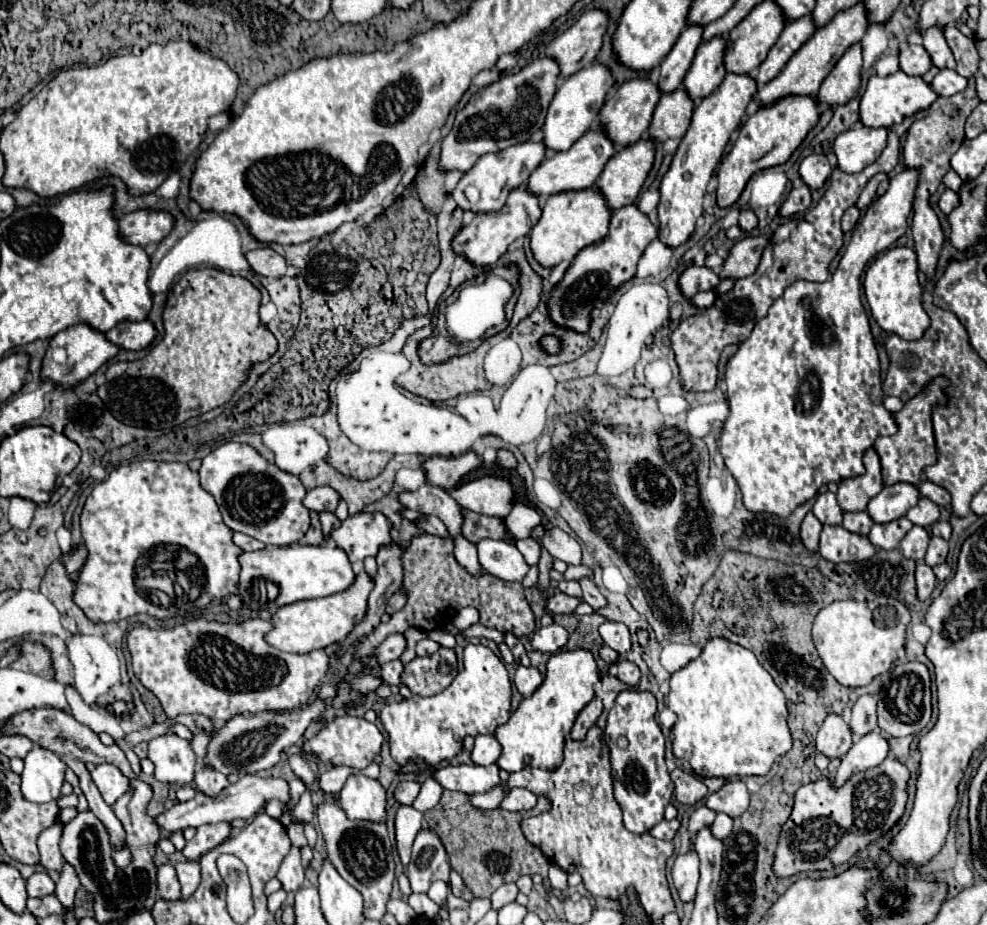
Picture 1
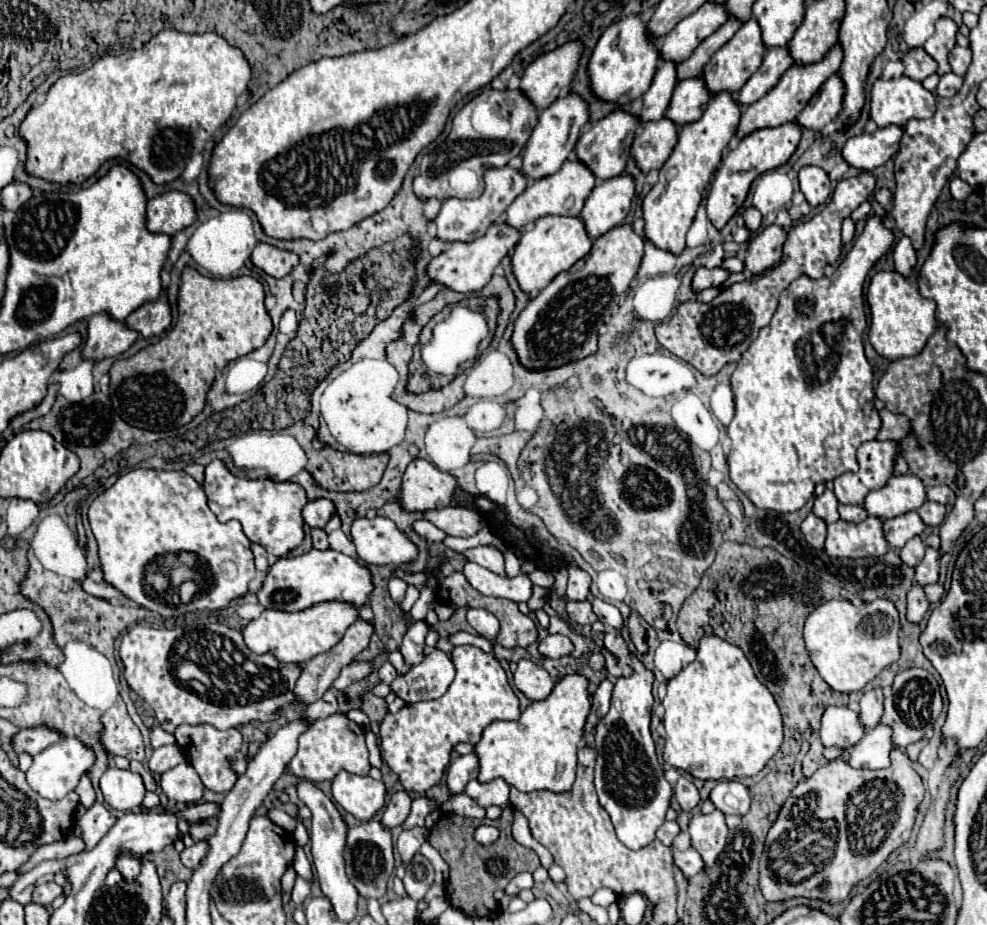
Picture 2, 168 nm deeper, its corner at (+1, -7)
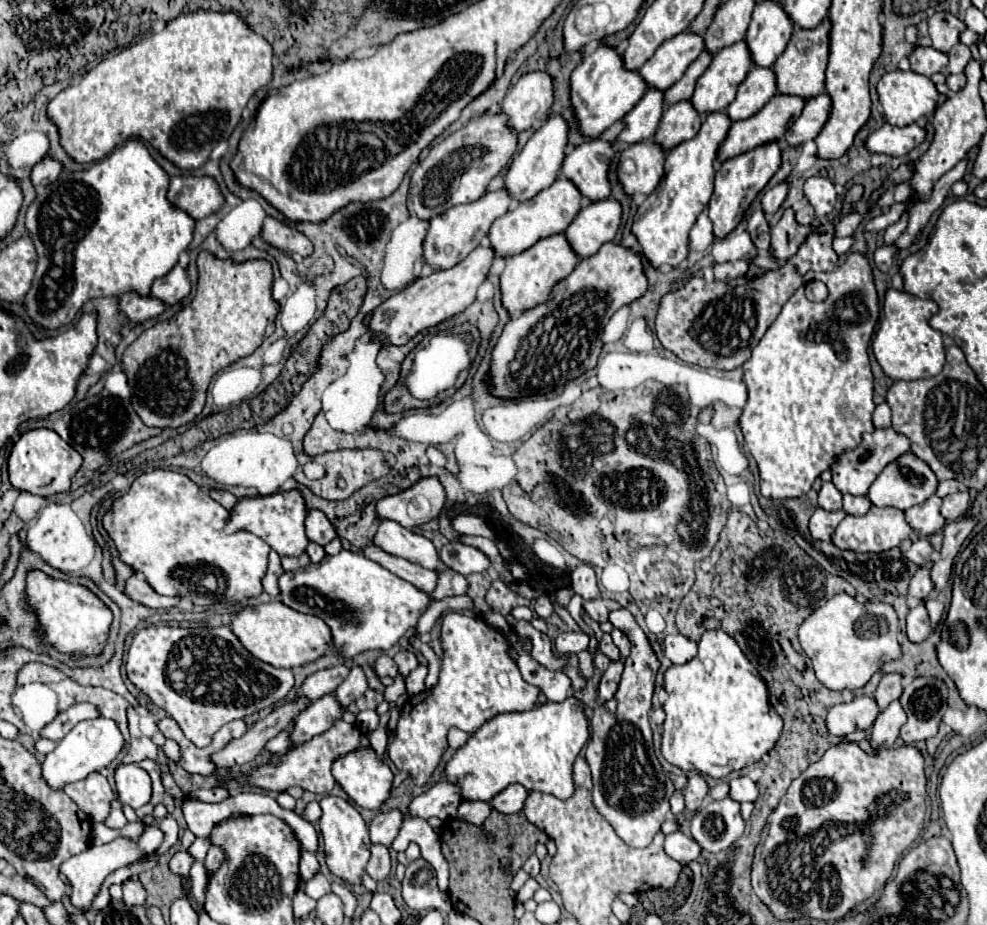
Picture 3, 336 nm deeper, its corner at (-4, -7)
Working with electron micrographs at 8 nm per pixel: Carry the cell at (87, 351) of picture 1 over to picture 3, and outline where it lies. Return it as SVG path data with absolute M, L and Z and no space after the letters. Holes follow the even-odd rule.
M135 291L123 293L119 307L127 315L127 319L135 323L143 323L145 319L157 317L167 309L167 305L161 299L155 299L153 295L139 295Z

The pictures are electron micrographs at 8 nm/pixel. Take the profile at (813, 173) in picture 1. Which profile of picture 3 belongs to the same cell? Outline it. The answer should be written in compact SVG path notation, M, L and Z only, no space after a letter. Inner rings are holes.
M811 177L805 181L805 197L809 199L809 203L813 205L815 209L815 215L821 219L821 217L827 217L833 207L835 207L835 201L837 201L837 193L835 193L835 187L829 179L825 177Z

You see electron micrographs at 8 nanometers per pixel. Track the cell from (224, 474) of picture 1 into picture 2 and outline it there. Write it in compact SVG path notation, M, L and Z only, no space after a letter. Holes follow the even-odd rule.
M214 459L206 465L202 489L208 499L208 507L224 523L230 519L240 521L244 535L262 545L270 555L284 557L296 549L304 539L302 507L308 503L306 493L298 483L274 483L272 479L250 479L234 475L222 459Z

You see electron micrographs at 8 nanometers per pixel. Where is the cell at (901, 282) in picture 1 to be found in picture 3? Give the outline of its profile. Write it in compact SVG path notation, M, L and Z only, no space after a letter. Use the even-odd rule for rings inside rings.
M889 289L885 293L883 303L883 321L879 323L879 331L873 339L873 355L881 365L883 373L895 381L905 379L931 379L935 377L945 365L945 345L943 335L929 327L931 315L939 311L935 301L921 301L919 297Z

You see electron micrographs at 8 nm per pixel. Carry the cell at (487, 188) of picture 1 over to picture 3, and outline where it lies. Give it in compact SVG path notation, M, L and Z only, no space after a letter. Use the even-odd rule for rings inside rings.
M505 189L493 191L473 203L467 205L455 205L449 211L445 211L443 215L435 217L429 221L429 229L427 235L423 239L423 257L425 263L433 267L433 271L443 271L443 269L451 269L457 263L461 263L475 247L481 245L481 239L485 239L491 223L505 215L507 209L511 205L511 197Z

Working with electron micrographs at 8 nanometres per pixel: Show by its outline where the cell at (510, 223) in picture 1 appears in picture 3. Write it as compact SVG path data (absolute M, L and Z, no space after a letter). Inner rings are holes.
M485 245L485 247L477 247L475 251L471 251L453 269L431 273L427 277L417 279L413 285L409 285L403 291L385 299L373 311L371 321L369 321L369 335L379 339L383 347L405 345L419 331L435 327L435 325L463 313L475 301L475 293L477 293L479 285L485 281L491 263L493 263L493 249L489 245Z

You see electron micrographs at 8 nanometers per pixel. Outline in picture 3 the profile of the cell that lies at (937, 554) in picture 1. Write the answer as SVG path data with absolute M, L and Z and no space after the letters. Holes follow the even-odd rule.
M919 567L917 573L911 577L909 595L915 597L915 599L925 599L931 591L933 591L933 583L931 583L931 577L929 577L929 569Z

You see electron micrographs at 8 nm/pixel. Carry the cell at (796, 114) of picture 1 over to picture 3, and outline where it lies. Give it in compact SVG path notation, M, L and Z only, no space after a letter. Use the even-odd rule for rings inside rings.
M777 141L761 145L753 151L747 151L739 157L733 157L733 159L727 159L725 163L721 163L719 175L715 173L715 191L707 205L707 215L713 223L713 233L717 239L727 237L739 225L739 221L743 219L743 213L749 209L749 205L757 197L757 193L769 183L769 179L779 169L779 165L781 165L781 149L779 149Z

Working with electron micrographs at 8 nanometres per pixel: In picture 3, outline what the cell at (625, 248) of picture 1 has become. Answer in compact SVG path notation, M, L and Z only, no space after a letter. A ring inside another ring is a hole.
M613 241L595 255L585 257L569 277L559 281L549 301L511 319L489 363L489 393L499 399L523 399L547 395L571 379L581 377L597 365L601 353L601 333L611 315L623 305L631 305L647 291L647 279L639 255Z

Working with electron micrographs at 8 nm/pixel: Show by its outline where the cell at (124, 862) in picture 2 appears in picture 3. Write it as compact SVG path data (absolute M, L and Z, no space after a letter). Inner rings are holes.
M129 879L123 883L123 903L127 905L143 905L145 903L145 889L137 879Z

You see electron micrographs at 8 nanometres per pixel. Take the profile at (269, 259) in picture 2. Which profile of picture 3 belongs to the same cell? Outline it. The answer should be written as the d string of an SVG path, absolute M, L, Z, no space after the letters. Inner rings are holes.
M265 217L261 235L263 235L263 239L267 243L271 243L271 245L283 249L283 251L297 253L301 257L307 257L313 251L311 241L301 231L289 227L287 223L283 223L283 221L275 219L275 217Z

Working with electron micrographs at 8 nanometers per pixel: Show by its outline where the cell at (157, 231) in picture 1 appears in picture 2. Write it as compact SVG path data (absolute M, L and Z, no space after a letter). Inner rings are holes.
M168 191L148 201L146 229L150 233L174 235L196 221L194 203L180 191Z

